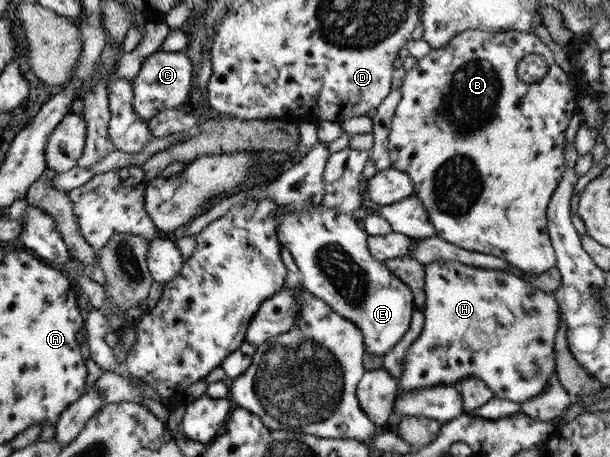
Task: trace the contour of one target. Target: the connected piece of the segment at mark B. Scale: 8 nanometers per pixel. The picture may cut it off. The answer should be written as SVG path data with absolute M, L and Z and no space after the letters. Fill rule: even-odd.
M479 29L462 31L455 35L445 47L431 50L422 59L418 59L412 69L406 71L403 84L398 88L401 91L401 101L394 111L390 124L390 133L387 139L388 155L391 168L397 171L402 170L413 180L415 196L427 210L436 235L467 251L485 253L503 259L503 262L506 262L511 269L525 278L536 277L557 266L556 255L551 240L549 240L547 207L563 178L566 129L573 113L578 111L576 95L569 87L570 82L569 74L557 65L552 51L541 41L541 38L533 33L521 33L521 31L491 32L479 31ZM530 53L543 55L549 70L539 82L529 84L521 81L516 75L517 64Z

